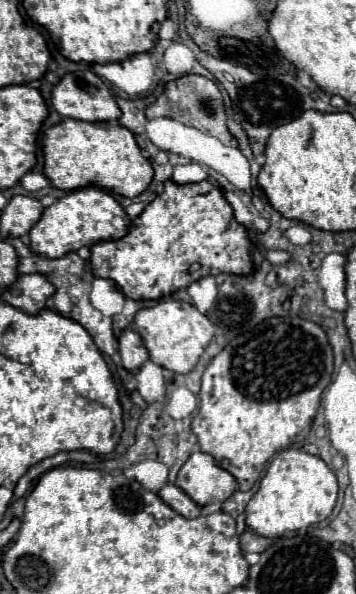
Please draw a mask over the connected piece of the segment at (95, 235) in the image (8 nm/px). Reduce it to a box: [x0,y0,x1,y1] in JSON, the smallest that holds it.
[29,188,131,258]

